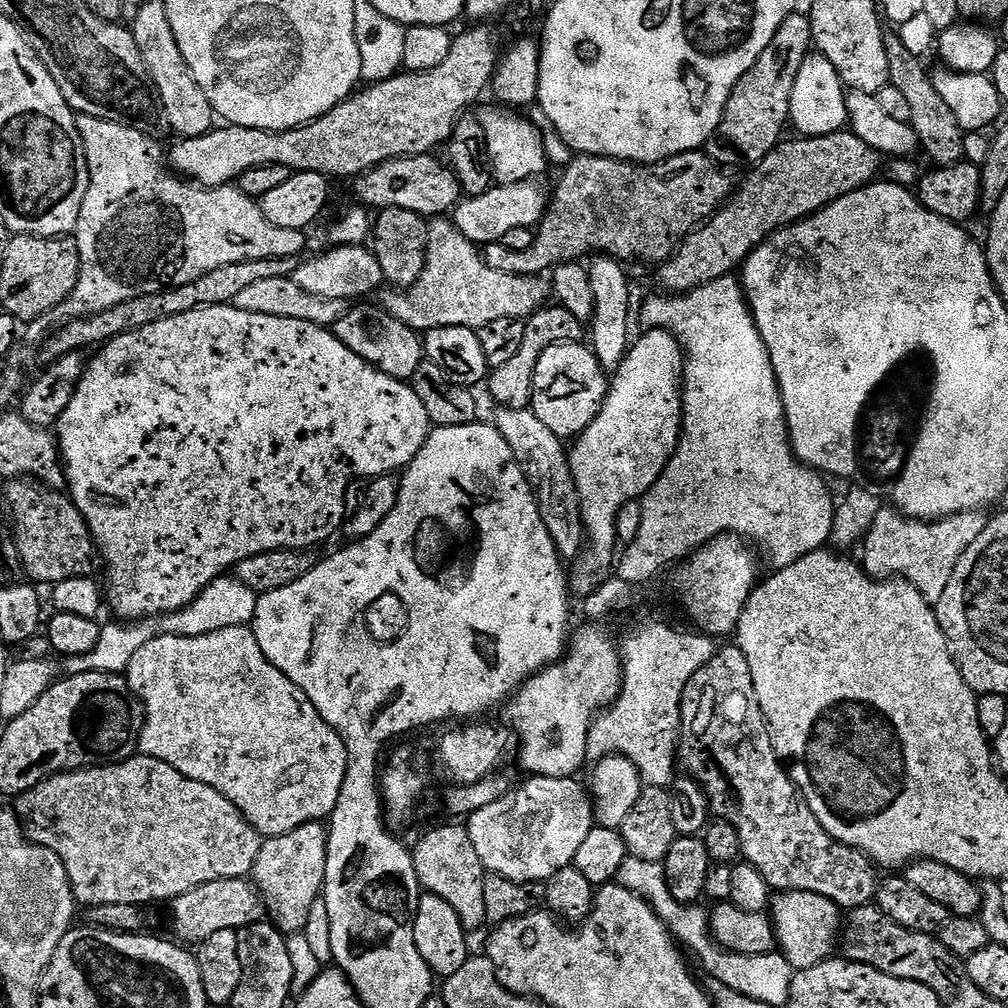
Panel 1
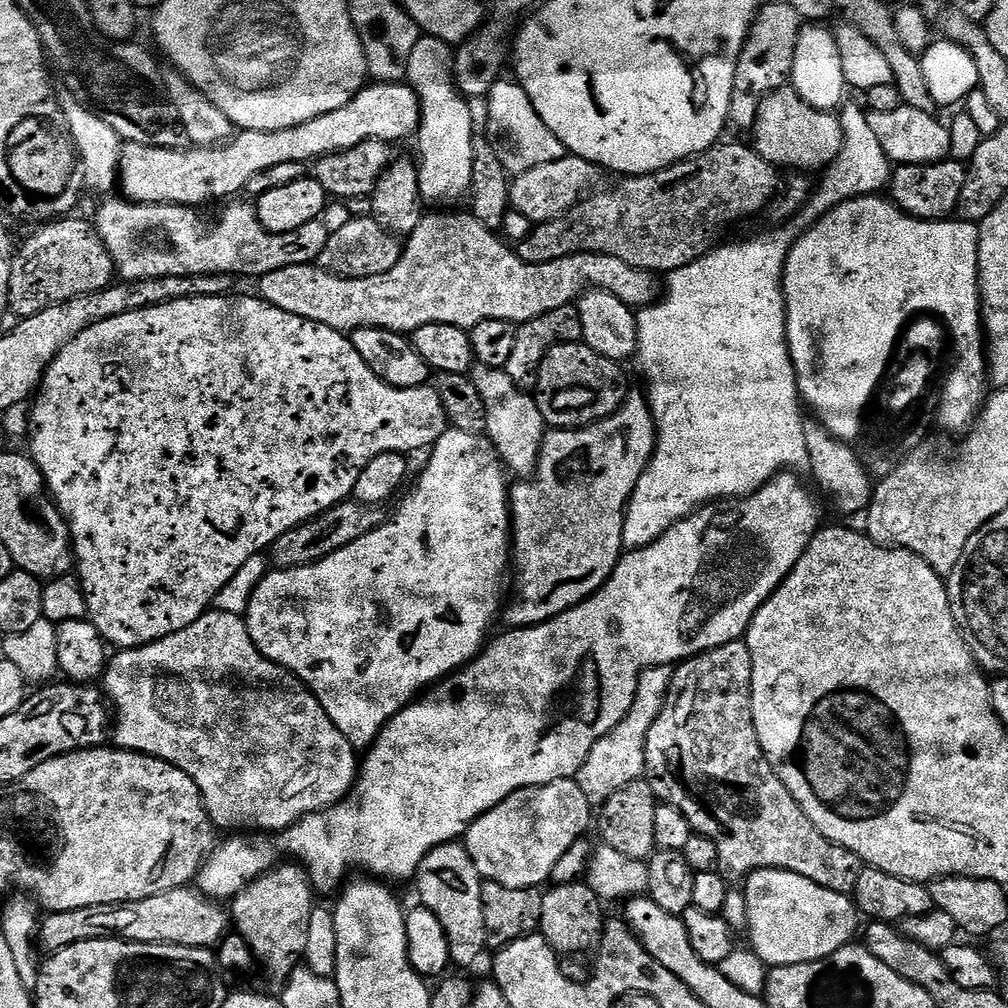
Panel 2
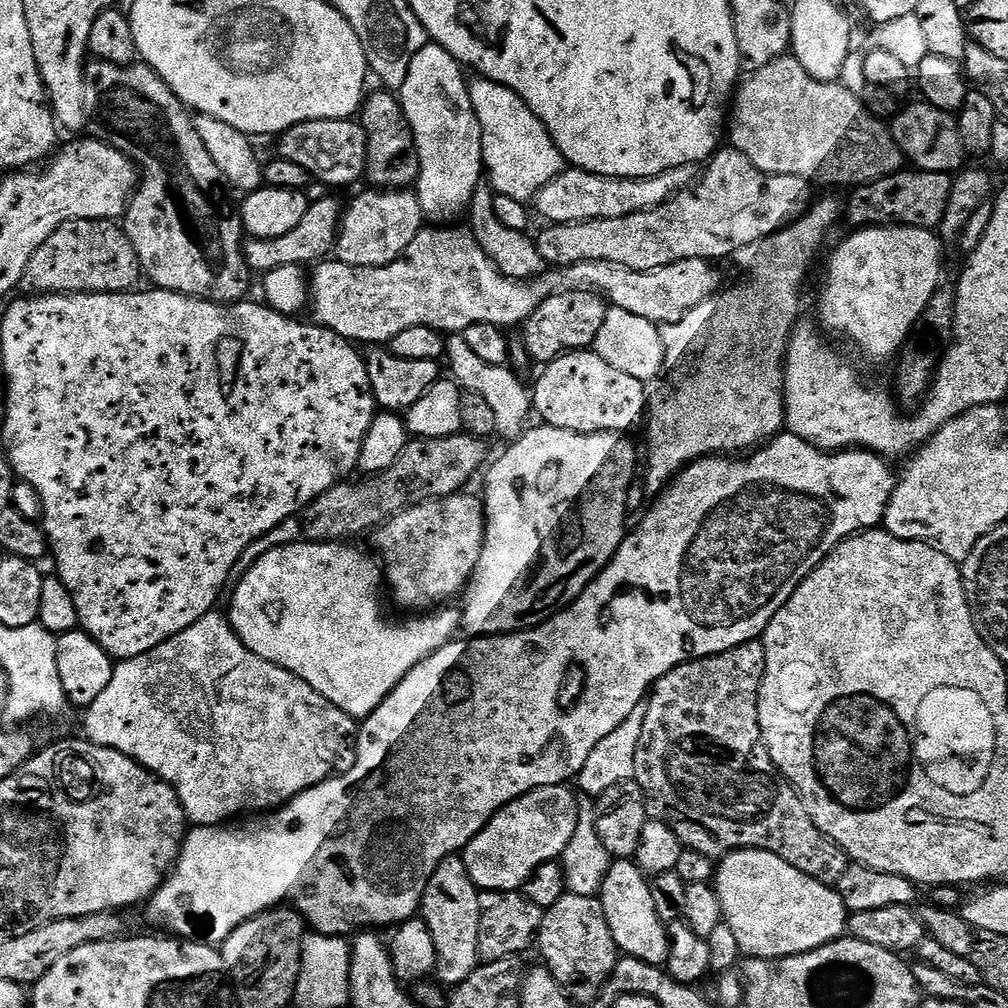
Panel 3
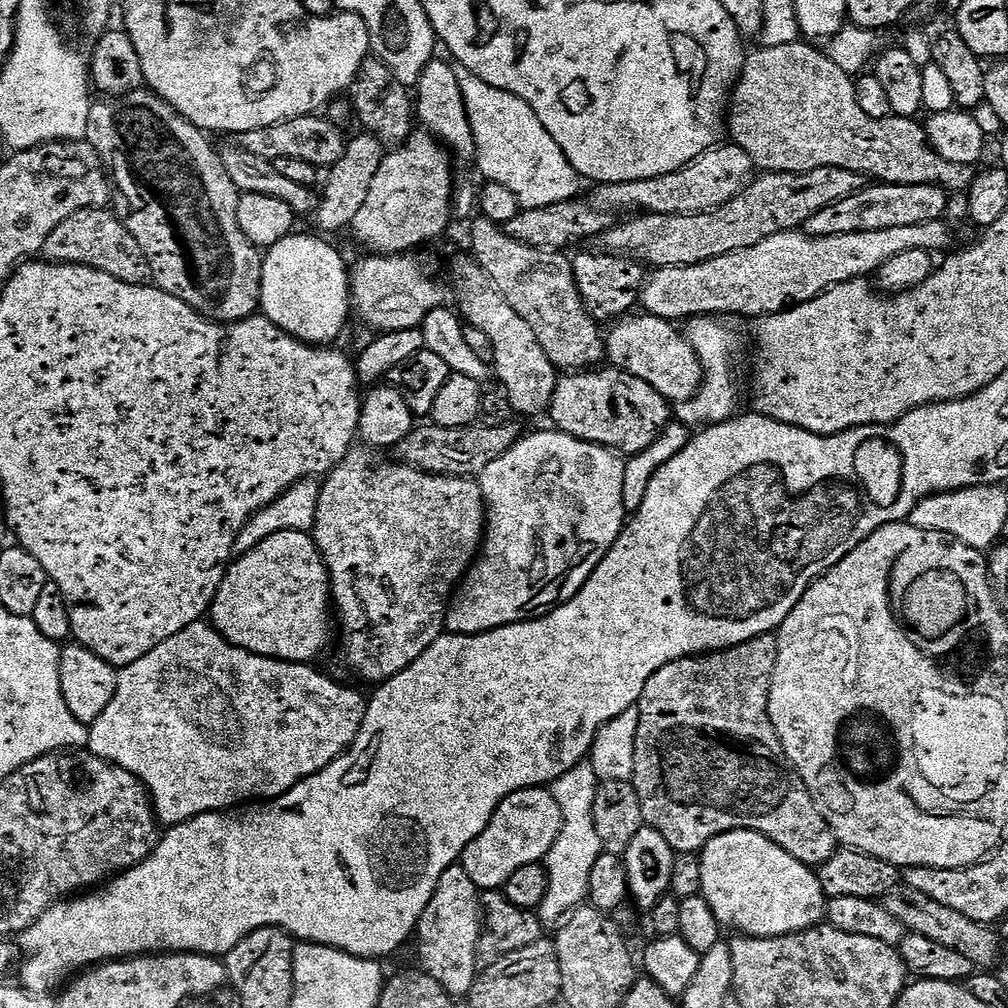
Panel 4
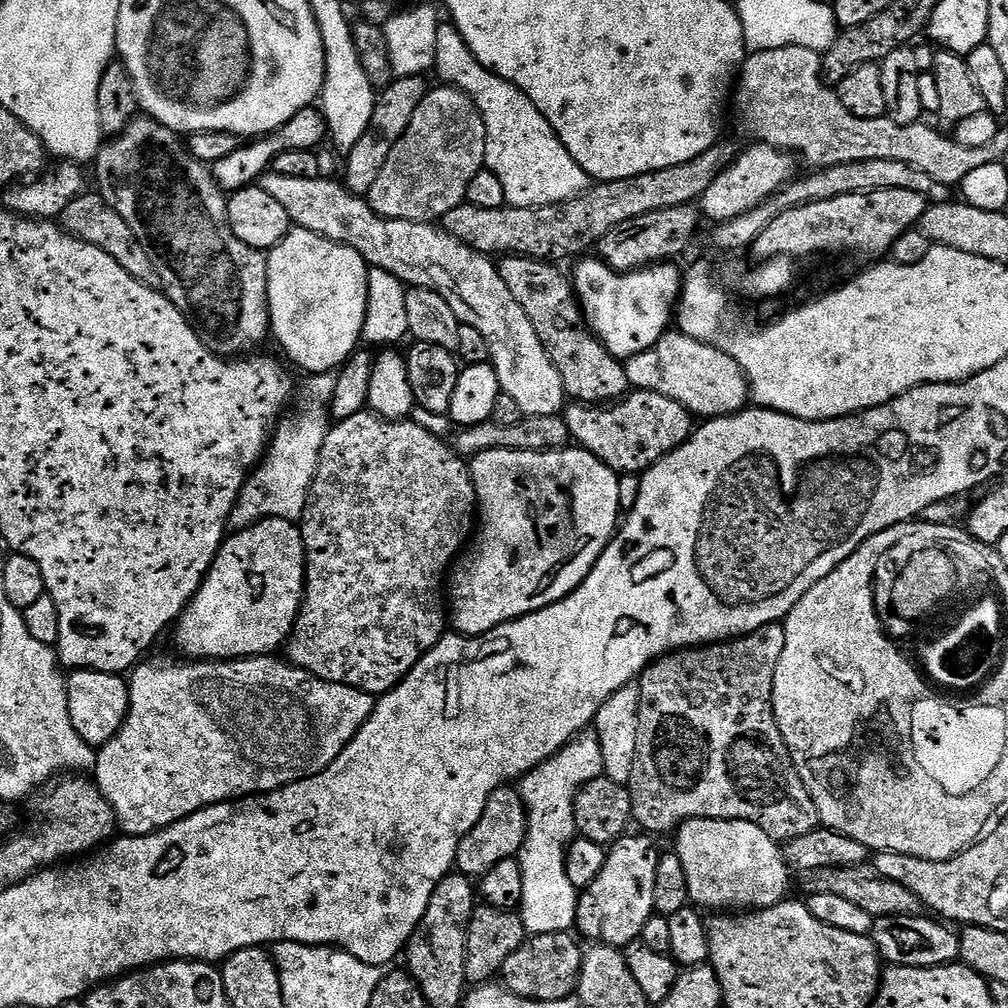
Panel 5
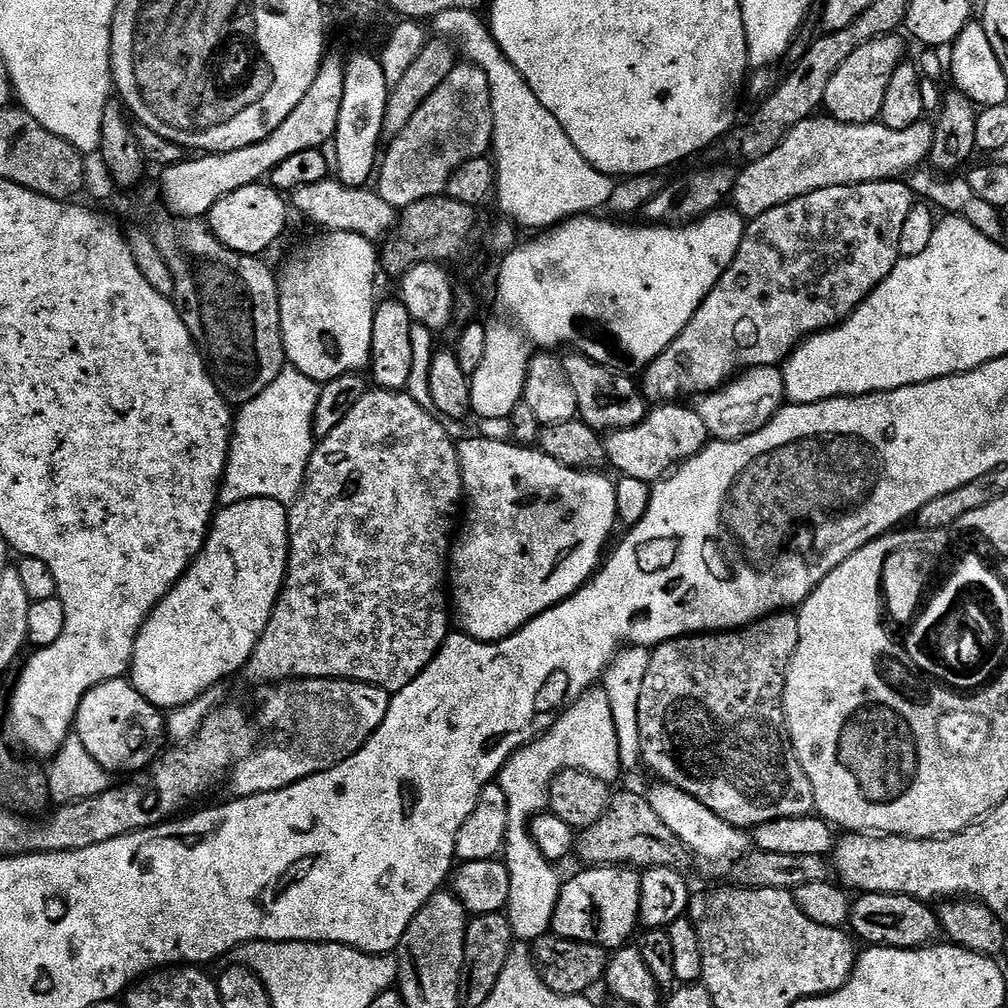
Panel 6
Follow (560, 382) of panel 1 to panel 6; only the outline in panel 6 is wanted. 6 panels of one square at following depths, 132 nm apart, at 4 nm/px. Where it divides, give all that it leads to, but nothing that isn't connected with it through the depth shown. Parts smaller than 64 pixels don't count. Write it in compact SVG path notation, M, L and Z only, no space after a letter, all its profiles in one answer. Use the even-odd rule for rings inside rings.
M680 402L661 403L653 407L646 418L638 422L638 426L607 433L603 441L608 464L616 467L621 477L640 479L652 486L663 480L681 462L697 456L710 443L706 422L702 422L695 407L683 408L682 405Z

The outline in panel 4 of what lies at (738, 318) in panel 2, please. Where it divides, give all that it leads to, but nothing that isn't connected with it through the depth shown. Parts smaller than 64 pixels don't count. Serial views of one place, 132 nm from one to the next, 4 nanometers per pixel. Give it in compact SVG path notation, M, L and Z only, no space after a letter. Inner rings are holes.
M694 316L687 321L686 335L704 367L704 384L690 399L681 400L675 405L677 421L689 426L707 426L731 420L737 415L736 403L740 400L740 392L736 389L736 376L732 373L732 359L740 348L740 340L728 324L731 323L715 316Z

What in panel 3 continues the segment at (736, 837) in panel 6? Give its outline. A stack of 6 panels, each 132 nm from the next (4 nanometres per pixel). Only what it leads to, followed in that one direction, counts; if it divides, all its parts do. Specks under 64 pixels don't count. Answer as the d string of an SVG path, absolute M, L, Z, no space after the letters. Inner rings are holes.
M739 848L736 852L729 852L716 864L714 887L718 900L722 902L724 923L730 926L730 930L734 930L734 938L738 938L740 951L748 958L773 960L794 954L806 954L841 939L848 927L850 913L835 887L802 874L802 870L794 870L790 862L766 850Z

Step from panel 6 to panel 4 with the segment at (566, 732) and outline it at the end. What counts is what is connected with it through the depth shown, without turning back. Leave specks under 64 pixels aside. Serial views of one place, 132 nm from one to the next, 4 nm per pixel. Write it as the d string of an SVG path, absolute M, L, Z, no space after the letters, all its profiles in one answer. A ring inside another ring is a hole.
M585 762L566 770L550 785L552 796L562 810L562 828L548 855L542 863L546 873L544 897L538 909L541 925L556 926L573 908L579 908L588 900L588 887L590 886L590 870L594 862L604 851L602 842L598 838L598 830L594 830L594 794L602 781L594 774L594 766Z

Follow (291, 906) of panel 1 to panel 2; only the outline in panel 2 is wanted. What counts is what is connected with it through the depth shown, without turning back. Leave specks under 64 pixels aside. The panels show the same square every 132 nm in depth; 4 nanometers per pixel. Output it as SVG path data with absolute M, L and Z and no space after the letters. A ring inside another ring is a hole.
M281 862L257 880L251 880L230 904L230 924L252 952L253 961L264 967L268 980L283 986L290 974L303 961L306 930L314 907L314 889L308 873L299 863Z

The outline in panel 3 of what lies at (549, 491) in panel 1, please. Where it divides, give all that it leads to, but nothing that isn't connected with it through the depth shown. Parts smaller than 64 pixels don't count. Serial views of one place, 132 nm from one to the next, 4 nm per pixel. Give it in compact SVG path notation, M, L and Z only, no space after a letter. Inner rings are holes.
M452 334L446 340L446 368L450 371L451 379L460 385L465 393L473 392L482 395L483 399L489 403L494 410L497 428L495 435L497 437L505 436L505 441L516 440L526 430L529 423L528 415L533 415L532 394L529 385L524 385L519 380L517 373L511 367L490 366L490 362L482 362L474 350L464 340L463 335Z

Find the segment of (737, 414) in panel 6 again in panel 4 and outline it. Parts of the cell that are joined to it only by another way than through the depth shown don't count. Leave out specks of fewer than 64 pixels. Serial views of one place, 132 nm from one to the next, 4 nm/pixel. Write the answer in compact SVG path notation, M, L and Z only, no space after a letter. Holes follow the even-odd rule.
M647 314L636 315L621 319L615 325L617 328L607 333L606 356L611 367L634 374L634 378L642 378L642 382L650 382L650 386L654 386L654 390L669 402L690 399L704 384L704 367L687 335L681 329L679 332L676 329L679 327L671 320Z

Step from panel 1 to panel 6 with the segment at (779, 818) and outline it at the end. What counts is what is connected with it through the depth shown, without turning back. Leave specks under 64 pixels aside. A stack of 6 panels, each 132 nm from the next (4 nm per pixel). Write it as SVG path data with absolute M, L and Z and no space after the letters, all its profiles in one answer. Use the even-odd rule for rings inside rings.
M795 611L773 612L753 624L730 632L710 632L695 636L679 636L677 640L667 640L656 645L650 658L650 670L642 681L642 698L638 698L638 734L642 738L642 764L665 784L673 784L678 790L686 790L702 806L714 810L718 818L741 830L754 830L762 822L774 822L778 818L798 818L809 815L815 809L814 790L810 778L802 770L792 751L792 745L786 735L784 722L784 679L792 661L794 650L798 646L798 615Z

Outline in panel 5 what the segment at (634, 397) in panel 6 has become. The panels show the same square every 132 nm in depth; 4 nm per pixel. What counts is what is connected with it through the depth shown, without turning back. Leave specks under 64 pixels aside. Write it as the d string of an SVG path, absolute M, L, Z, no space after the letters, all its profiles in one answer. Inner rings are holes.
M506 256L499 261L498 267L502 274L502 282L510 286L510 294L514 294L518 306L526 310L526 318L534 322L534 330L538 333L538 338L542 346L546 346L546 354L550 354L550 362L562 374L562 386L565 397L569 401L579 402L585 406L608 406L613 402L619 402L628 395L630 385L626 378L624 369L625 361L618 359L600 341L584 318L584 312L580 308L576 299L576 290L571 279L568 280L559 272L557 265L543 260L531 260L529 256Z

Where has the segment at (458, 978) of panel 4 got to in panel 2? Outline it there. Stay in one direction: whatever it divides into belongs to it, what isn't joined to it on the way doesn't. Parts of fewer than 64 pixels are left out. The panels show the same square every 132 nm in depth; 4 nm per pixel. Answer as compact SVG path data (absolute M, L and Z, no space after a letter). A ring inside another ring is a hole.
M463 843L443 844L426 858L422 858L422 866L416 871L414 885L420 895L419 903L428 908L438 918L449 943L449 958L453 965L468 968L483 952L486 952L486 922L482 919L482 881L468 849Z

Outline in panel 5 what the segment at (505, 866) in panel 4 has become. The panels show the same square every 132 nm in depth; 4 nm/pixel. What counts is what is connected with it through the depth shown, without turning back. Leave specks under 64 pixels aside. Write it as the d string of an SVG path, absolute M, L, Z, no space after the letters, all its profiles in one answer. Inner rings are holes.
M512 786L494 790L494 794L490 794L490 802L486 802L486 810L482 810L482 818L478 818L474 830L470 830L470 834L466 834L458 846L455 867L459 875L483 878L490 870L494 870L494 866L498 866L498 862L513 859L524 844L527 829L528 812L519 791Z

